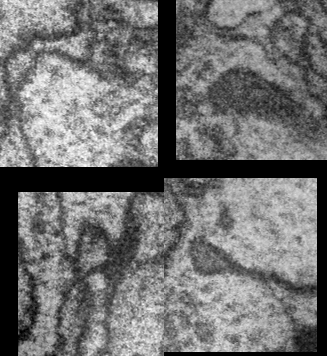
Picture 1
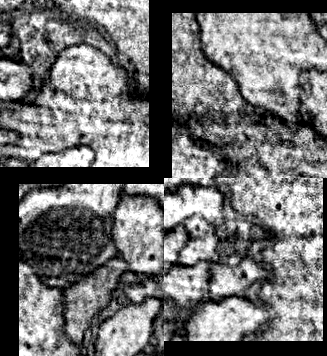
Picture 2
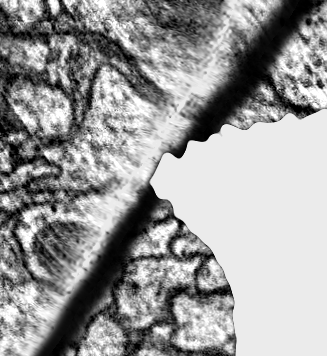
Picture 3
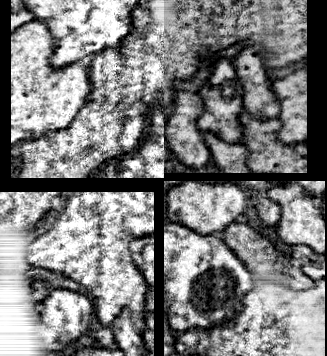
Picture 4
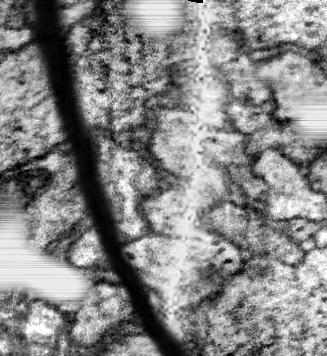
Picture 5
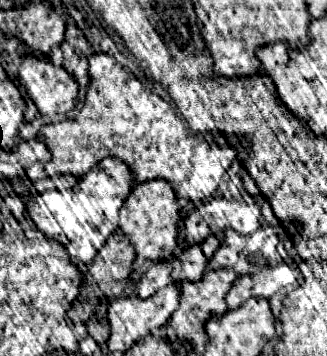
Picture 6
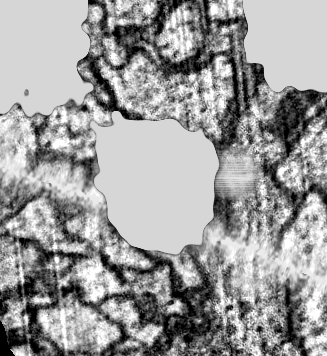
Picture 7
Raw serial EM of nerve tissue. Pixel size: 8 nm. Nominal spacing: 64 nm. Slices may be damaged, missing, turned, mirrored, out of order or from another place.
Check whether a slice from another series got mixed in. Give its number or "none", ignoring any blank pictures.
1

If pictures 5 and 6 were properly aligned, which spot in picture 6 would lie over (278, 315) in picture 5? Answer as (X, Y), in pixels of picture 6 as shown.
(12, 298)

